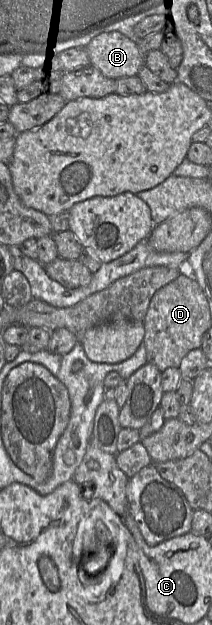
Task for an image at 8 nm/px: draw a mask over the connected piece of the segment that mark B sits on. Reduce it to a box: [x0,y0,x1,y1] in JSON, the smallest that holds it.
[86,32,145,80]

